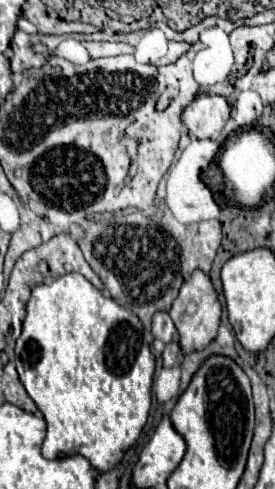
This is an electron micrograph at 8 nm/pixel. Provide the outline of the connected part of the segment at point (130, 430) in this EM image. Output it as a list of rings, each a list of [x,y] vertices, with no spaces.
[[[68,273],[68,275],[62,275],[58,279],[54,279],[52,283],[42,283],[38,287],[32,289],[32,297],[28,301],[28,307],[26,307],[26,319],[22,323],[22,335],[18,337],[16,341],[16,355],[20,359],[18,363],[18,373],[20,373],[20,381],[22,385],[26,387],[28,395],[32,397],[32,401],[36,403],[36,407],[42,411],[46,423],[48,423],[48,433],[46,433],[46,439],[42,443],[42,455],[46,459],[60,459],[60,457],[72,457],[72,455],[82,455],[90,461],[90,465],[94,469],[98,469],[100,473],[106,473],[110,469],[114,469],[124,453],[136,443],[136,439],[140,437],[146,421],[148,421],[148,413],[150,413],[150,403],[152,403],[152,375],[154,375],[154,355],[150,353],[150,343],[146,341],[144,337],[144,327],[140,323],[140,319],[120,307],[114,299],[108,299],[104,297],[92,283],[88,283],[80,273]]]

